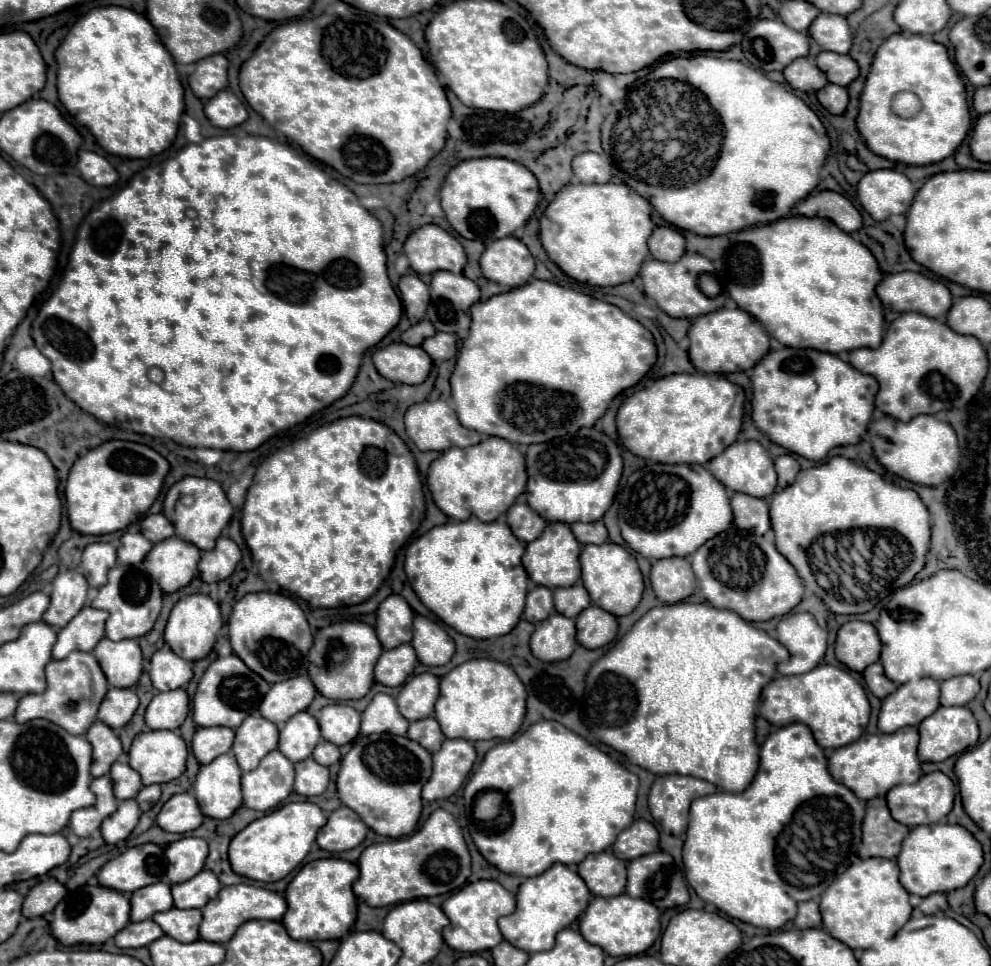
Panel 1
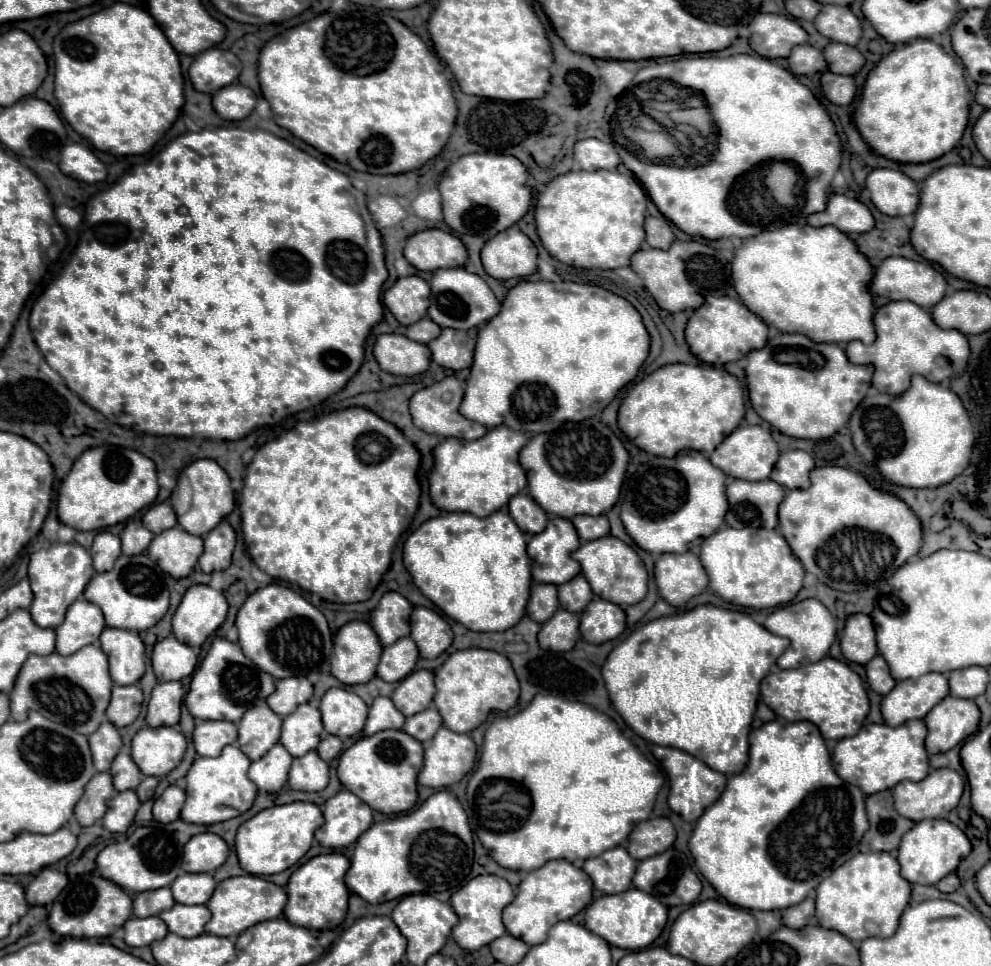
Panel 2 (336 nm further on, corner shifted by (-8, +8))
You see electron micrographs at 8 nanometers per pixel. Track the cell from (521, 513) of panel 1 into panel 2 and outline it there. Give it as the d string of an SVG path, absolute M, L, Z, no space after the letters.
M528 494L514 496L512 502L508 504L508 508L510 508L510 516L520 526L522 532L538 534L540 530L544 530L544 526L548 522L546 512L540 510L540 506L536 506L534 498Z

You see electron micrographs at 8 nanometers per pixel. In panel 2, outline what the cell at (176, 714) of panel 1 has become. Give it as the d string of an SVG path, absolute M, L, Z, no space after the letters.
M158 682L148 702L146 722L152 728L178 724L182 700L184 700L184 688L180 682Z

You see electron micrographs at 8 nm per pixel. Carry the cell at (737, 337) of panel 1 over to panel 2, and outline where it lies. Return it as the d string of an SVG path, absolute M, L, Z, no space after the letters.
M708 296L704 306L700 306L686 326L686 342L692 354L704 364L722 366L736 362L752 350L764 348L768 340L768 326L756 314L752 314L742 302L728 296Z

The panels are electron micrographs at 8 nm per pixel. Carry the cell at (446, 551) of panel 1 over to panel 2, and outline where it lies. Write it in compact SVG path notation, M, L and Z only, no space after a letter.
M498 510L486 518L478 518L468 512L444 512L426 520L408 536L404 542L404 566L412 574L412 580L420 592L430 598L448 618L476 632L496 632L512 628L526 612L532 582L526 548L524 533L506 512Z

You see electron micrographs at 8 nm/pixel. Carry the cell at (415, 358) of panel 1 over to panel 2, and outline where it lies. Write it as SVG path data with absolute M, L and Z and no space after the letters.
M382 334L374 344L374 356L382 370L396 376L414 376L428 368L432 354L426 344L402 334Z

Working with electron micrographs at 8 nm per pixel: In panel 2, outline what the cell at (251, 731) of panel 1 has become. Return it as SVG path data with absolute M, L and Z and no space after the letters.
M266 704L252 706L248 714L238 722L238 744L240 750L250 758L262 758L280 738L282 718L274 714Z

